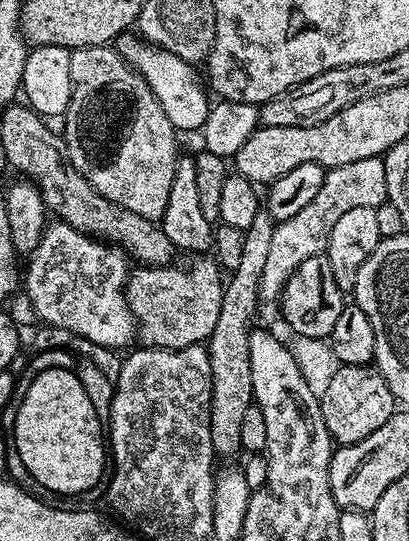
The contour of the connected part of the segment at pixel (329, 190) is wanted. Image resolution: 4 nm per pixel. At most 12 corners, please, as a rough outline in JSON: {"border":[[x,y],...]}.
{"border":[[379,156],[327,169],[318,195],[273,227],[259,299],[327,249],[342,214],[387,198]]}

